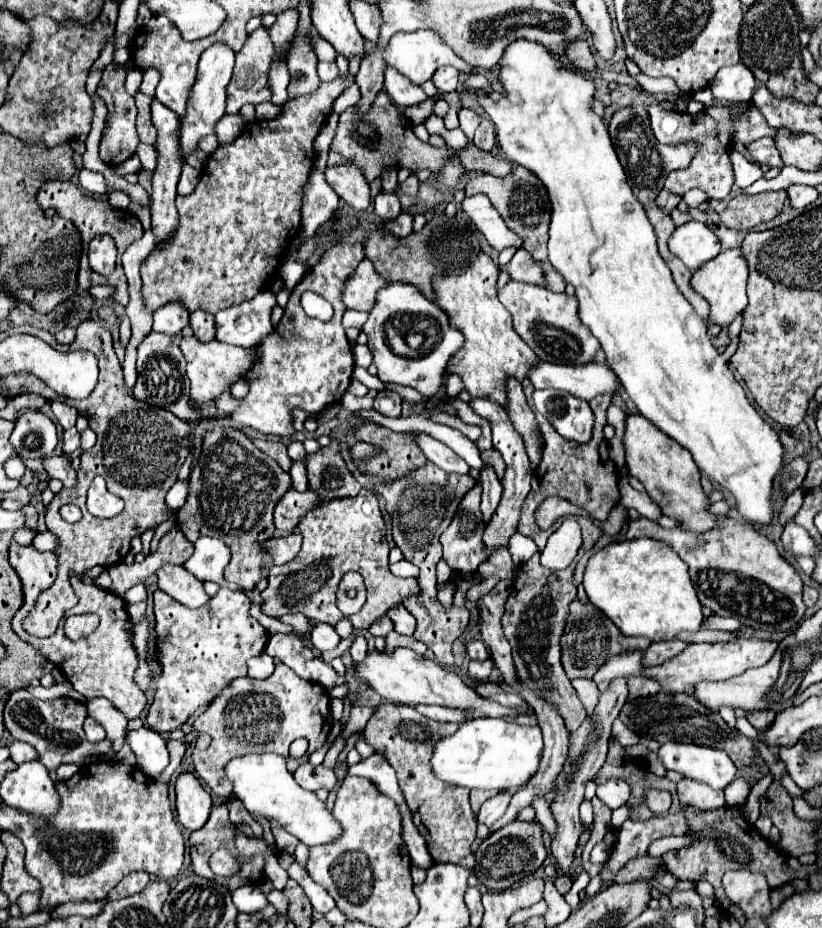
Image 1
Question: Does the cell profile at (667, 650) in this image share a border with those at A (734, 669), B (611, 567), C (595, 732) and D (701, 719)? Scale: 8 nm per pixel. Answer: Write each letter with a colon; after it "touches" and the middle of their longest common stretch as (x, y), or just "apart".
A: touches (671, 659)
B: touches (662, 640)
C: apart
D: apart

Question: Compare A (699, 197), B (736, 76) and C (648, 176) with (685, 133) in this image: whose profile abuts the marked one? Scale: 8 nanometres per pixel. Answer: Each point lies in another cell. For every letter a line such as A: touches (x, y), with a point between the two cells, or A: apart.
A: touches (700, 189)
B: touches (730, 103)
C: touches (670, 144)

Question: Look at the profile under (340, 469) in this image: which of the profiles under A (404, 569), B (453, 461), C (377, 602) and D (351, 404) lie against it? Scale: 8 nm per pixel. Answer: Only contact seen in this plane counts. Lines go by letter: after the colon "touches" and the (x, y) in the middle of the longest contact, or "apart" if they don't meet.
A: apart
B: apart
C: touches (343, 496)
D: apart

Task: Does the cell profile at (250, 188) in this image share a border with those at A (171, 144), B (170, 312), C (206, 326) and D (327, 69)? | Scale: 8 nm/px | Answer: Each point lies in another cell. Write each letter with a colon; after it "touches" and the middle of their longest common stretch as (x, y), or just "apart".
A: touches (177, 225)
B: touches (170, 302)
C: touches (203, 310)
D: touches (330, 80)

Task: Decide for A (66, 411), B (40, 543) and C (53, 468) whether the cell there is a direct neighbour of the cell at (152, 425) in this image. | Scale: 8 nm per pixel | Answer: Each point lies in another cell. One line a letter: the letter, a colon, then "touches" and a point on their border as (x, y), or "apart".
A: touches (71, 405)
B: touches (55, 536)
C: touches (76, 482)

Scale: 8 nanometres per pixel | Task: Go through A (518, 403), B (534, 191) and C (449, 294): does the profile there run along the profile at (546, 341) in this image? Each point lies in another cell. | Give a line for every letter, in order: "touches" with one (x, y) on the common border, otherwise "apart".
A: apart
B: touches (553, 290)
C: touches (514, 328)

